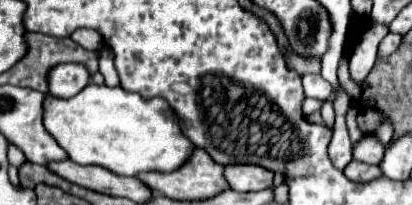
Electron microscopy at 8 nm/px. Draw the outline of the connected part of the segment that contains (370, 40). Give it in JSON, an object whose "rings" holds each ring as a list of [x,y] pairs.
{"rings":[[[373,23],[355,43],[353,47],[353,55],[351,55],[351,61],[349,61],[349,71],[351,71],[351,77],[355,81],[363,81],[371,67],[375,65],[375,57],[377,57],[377,47],[379,47],[379,41],[387,35],[387,27],[385,25],[377,25]]]}

